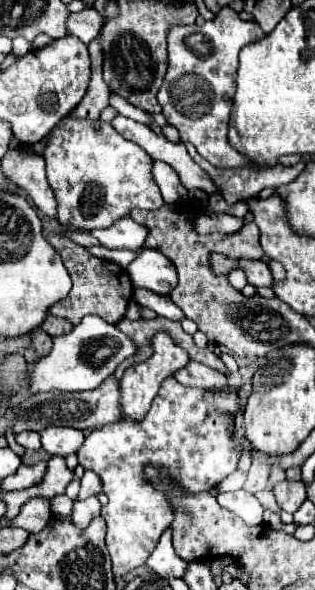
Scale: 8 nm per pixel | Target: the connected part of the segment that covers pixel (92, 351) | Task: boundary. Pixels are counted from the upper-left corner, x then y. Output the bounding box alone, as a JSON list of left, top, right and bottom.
[29,316,137,394]

